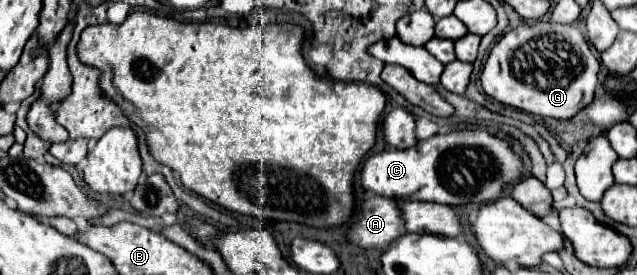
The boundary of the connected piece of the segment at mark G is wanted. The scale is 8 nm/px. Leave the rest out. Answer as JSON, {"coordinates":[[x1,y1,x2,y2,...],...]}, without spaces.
{"coordinates":[[538,20,510,30,492,48,480,82,490,98,506,106,542,118,568,120,592,102,598,68,598,60,574,24,562,26]]}

